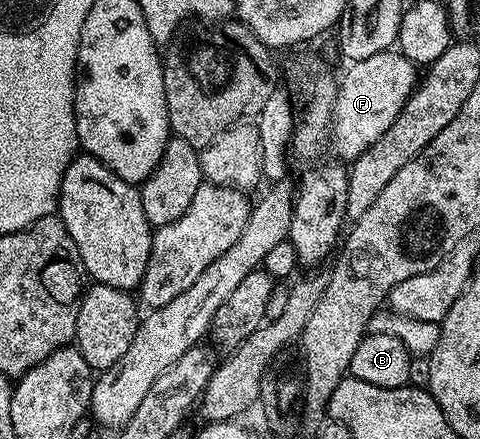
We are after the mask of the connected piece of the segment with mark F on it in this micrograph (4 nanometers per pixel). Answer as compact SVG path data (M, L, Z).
M398 50L370 54L370 58L353 60L347 67L344 77L339 77L336 89L336 105L332 111L330 144L333 149L336 147L337 154L341 156L337 157L341 161L351 162L358 159L374 142L378 142L378 138L382 138L382 134L386 134L386 130L390 130L390 126L394 126L394 118L398 118L402 106L416 89L418 68L417 65L411 64Z

